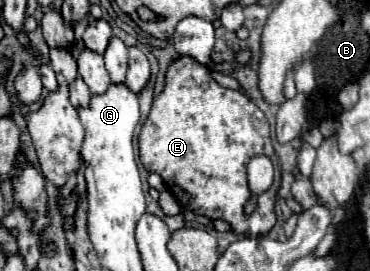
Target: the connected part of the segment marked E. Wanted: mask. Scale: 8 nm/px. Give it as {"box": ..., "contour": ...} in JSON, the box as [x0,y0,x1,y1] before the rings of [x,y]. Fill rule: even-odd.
{"box":[139,55,281,235],"contour":[[[181,55],[169,65],[167,75],[165,75],[165,87],[161,95],[155,97],[149,117],[143,123],[141,133],[139,133],[139,157],[141,157],[141,163],[147,167],[147,171],[161,175],[161,179],[165,181],[165,187],[177,197],[183,209],[205,215],[209,219],[223,219],[231,223],[235,233],[245,233],[245,235],[267,235],[271,227],[275,225],[275,197],[277,197],[277,189],[281,183],[281,167],[279,167],[279,159],[271,143],[267,117],[241,91],[221,87],[211,77],[209,69],[201,65],[199,61],[195,61],[193,57]],[[257,155],[267,155],[273,161],[275,183],[269,191],[259,195],[259,205],[255,213],[245,217],[243,207],[251,195],[247,187],[245,167]]]}

